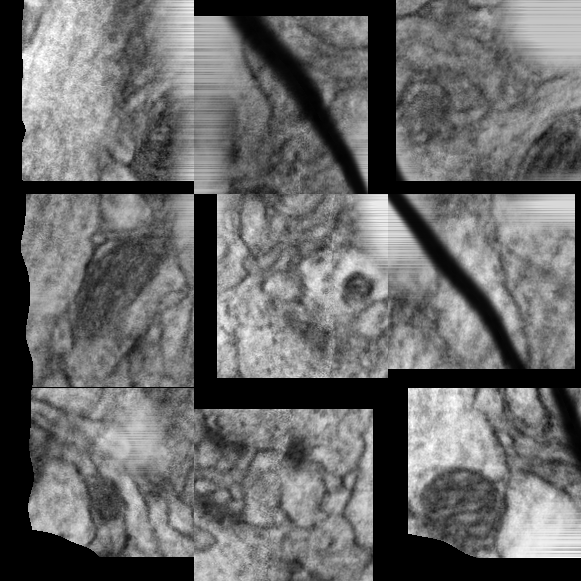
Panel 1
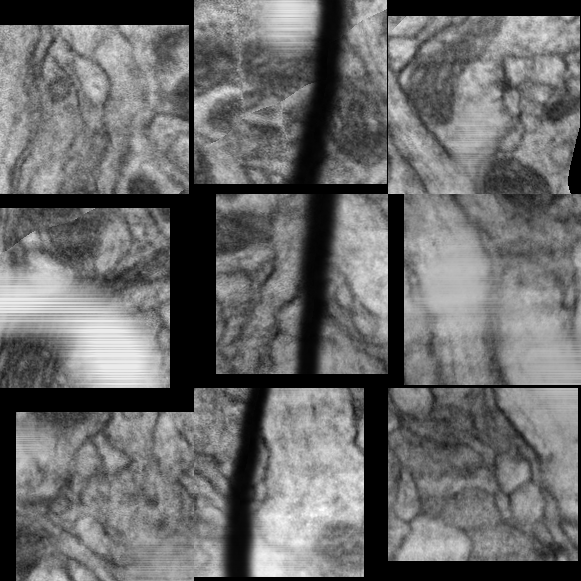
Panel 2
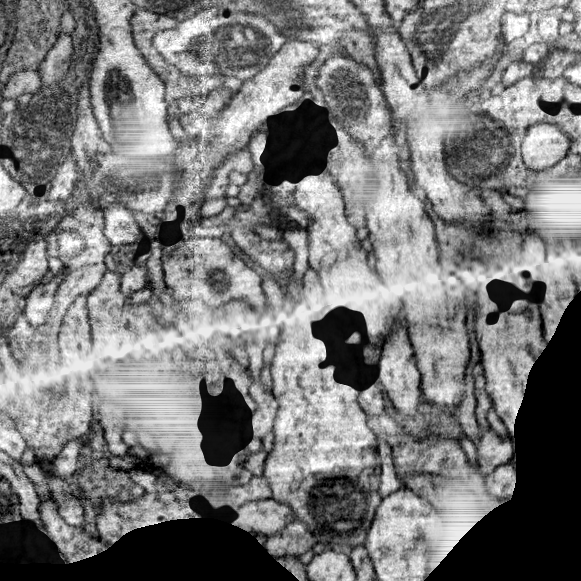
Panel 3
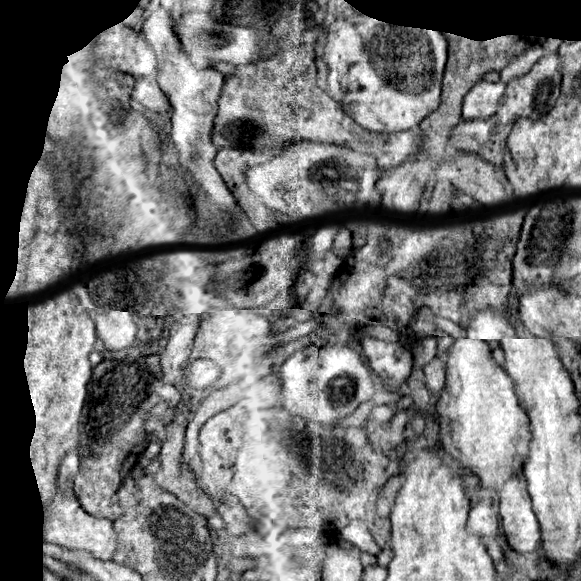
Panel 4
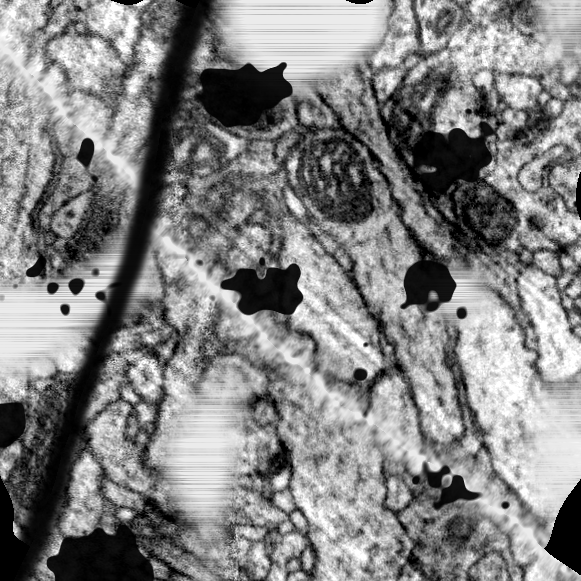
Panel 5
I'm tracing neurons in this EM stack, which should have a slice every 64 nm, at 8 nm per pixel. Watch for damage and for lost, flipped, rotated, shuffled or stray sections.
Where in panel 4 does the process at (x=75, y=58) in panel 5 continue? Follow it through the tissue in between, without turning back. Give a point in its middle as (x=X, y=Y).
(x=125, y=50)

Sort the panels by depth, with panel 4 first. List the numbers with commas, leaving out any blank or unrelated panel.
4, 1, 3, 2, 5

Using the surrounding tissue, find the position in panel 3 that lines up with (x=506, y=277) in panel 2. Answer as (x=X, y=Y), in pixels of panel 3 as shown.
(x=450, y=248)

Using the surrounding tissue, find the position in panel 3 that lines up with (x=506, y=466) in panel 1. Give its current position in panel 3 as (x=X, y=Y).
(x=381, y=475)

